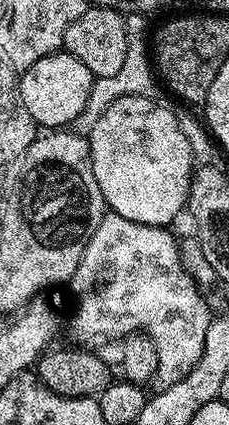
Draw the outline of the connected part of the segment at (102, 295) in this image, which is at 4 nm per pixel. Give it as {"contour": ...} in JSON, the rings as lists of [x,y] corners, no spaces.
{"contour":[[[108,212],[101,219],[101,227],[97,227],[97,231],[93,231],[93,239],[89,239],[89,247],[85,247],[85,255],[81,255],[81,263],[77,267],[77,271],[72,275],[69,282],[71,293],[75,296],[75,314],[71,317],[71,333],[76,337],[76,342],[91,343],[87,341],[111,341],[128,337],[131,333],[145,332],[150,334],[155,341],[155,346],[159,352],[159,372],[160,378],[164,377],[167,385],[177,383],[185,375],[189,375],[189,371],[193,371],[193,367],[197,363],[197,359],[201,359],[201,351],[205,351],[205,332],[212,323],[213,312],[207,306],[205,298],[199,294],[199,289],[195,286],[195,281],[191,278],[189,270],[183,266],[183,257],[179,254],[179,241],[171,234],[170,228],[162,225],[142,225],[134,222],[133,219],[127,219],[113,212]]]}

